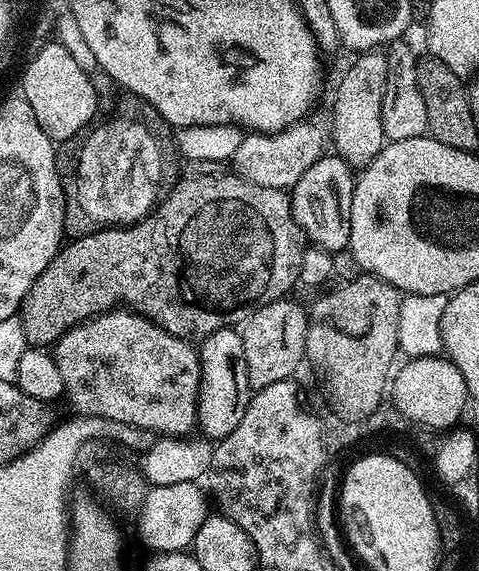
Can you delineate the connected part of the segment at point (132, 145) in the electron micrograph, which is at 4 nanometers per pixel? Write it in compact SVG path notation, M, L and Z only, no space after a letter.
M146 100L140 102L140 129L136 125L107 125L101 120L88 132L88 148L84 149L84 157L80 168L80 200L92 217L107 221L111 227L133 225L155 208L160 193L154 175L158 169L158 153L154 141L170 141L164 123L158 119L156 108Z

